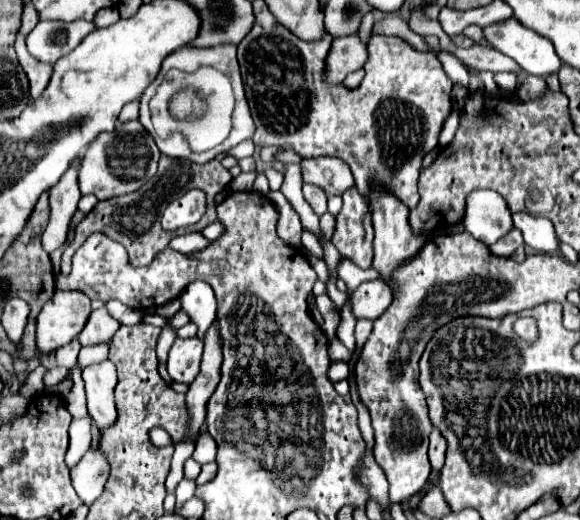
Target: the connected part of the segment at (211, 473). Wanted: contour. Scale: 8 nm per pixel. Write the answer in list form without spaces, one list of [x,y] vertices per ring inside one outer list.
[[[212,462],[212,464],[204,464],[200,476],[196,478],[196,484],[202,486],[202,484],[206,484],[208,480],[212,480],[212,478],[216,476],[216,470],[218,470],[218,468],[216,468],[216,462]]]

